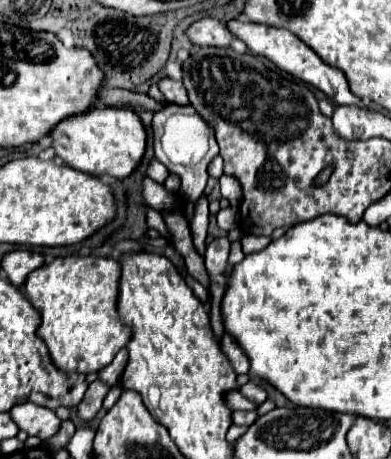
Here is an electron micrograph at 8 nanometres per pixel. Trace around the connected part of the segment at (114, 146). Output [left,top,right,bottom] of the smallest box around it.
[50,107,146,179]

